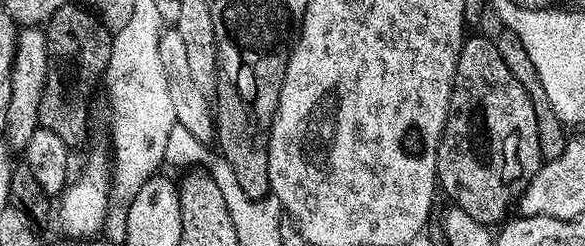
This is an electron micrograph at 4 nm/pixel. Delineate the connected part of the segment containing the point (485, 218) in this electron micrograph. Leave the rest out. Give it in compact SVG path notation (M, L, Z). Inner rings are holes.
M466 37L459 52L453 77L453 91L449 97L449 115L437 153L437 180L443 194L445 190L446 196L450 198L448 201L463 208L467 216L472 216L484 226L493 228L510 217L509 209L518 205L521 193L535 176L542 161L531 96L525 91L523 84L519 84L511 68L507 68L507 60L503 60L492 37Z

